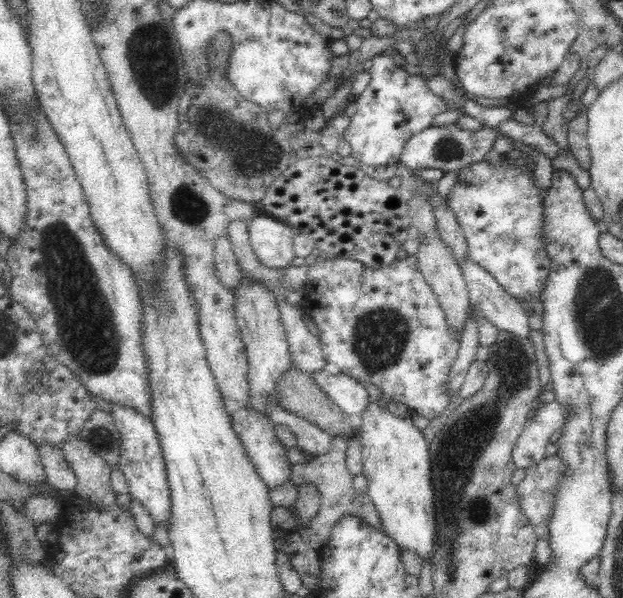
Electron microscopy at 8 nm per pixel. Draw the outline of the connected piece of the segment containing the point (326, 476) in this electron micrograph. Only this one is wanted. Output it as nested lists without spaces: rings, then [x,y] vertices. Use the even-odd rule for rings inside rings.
[[[342,436],[333,437],[333,448],[327,452],[327,454],[311,457],[308,462],[304,464],[297,464],[292,466],[291,482],[297,486],[313,486],[319,491],[321,497],[321,508],[319,508],[319,514],[311,520],[307,532],[309,538],[311,538],[310,545],[315,552],[329,540],[331,528],[333,525],[343,518],[343,516],[353,515],[360,516],[367,521],[369,526],[376,528],[379,532],[382,532],[385,536],[389,537],[385,525],[383,525],[383,519],[377,511],[377,507],[373,502],[373,499],[368,495],[367,504],[353,503],[353,500],[357,498],[358,492],[353,486],[353,477],[347,471],[346,466],[346,450],[348,440],[342,438]]]

